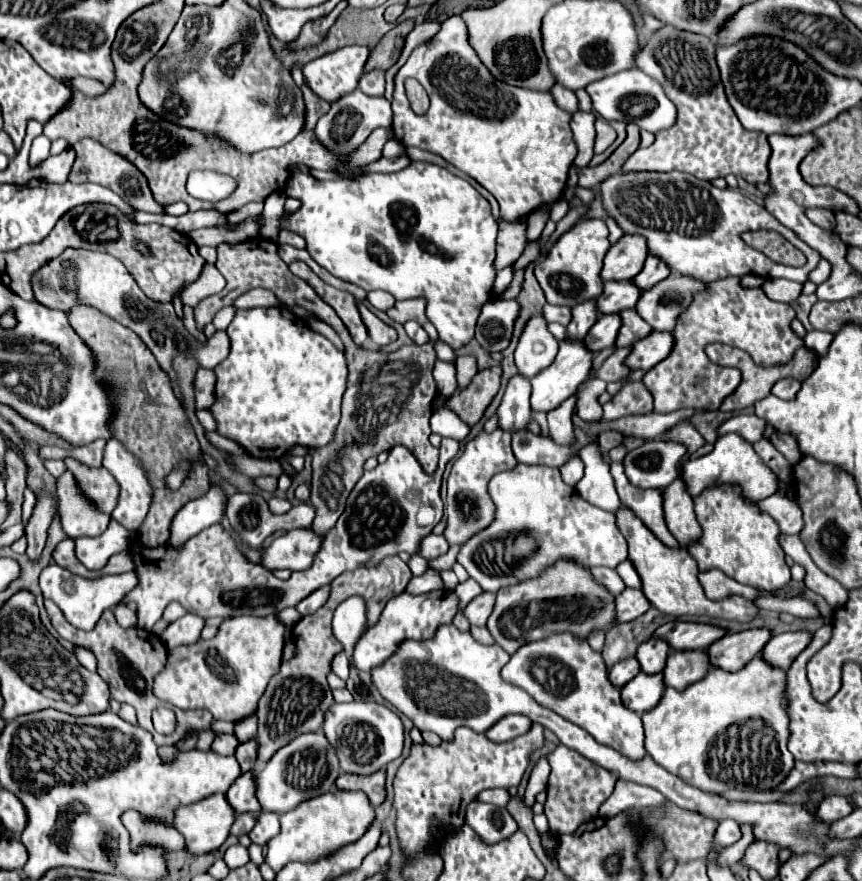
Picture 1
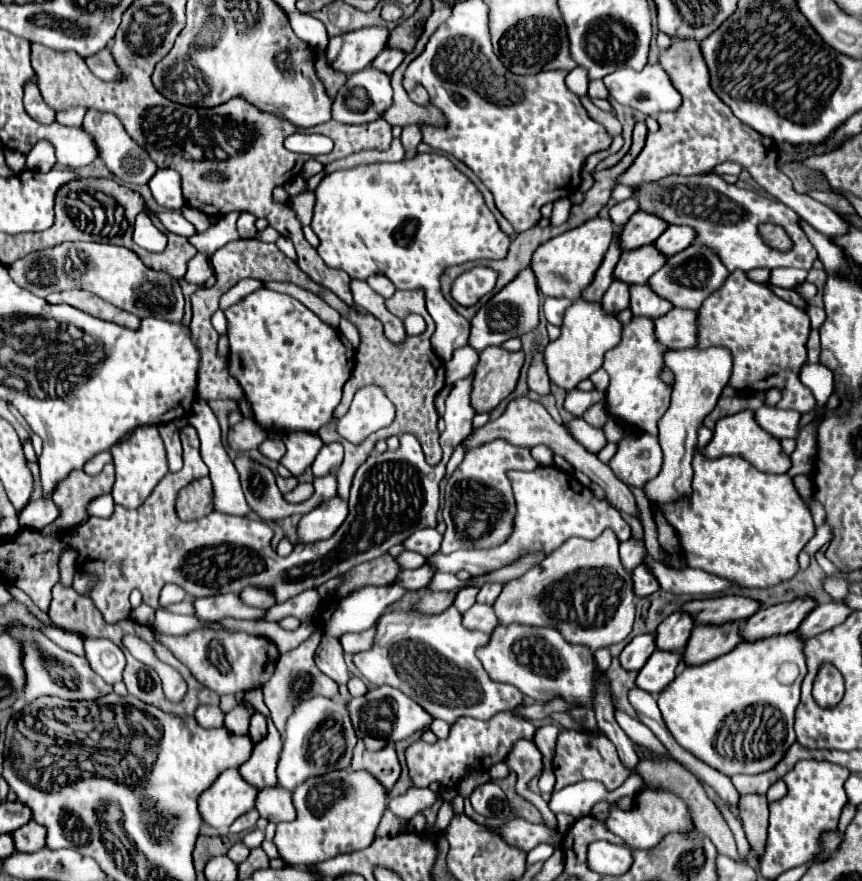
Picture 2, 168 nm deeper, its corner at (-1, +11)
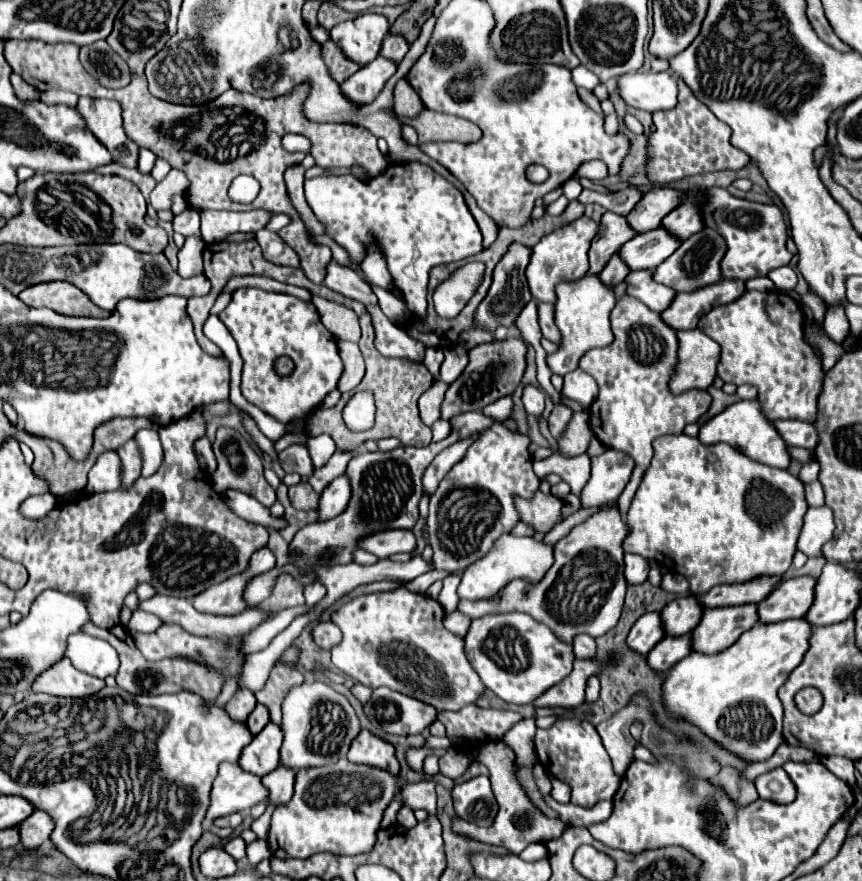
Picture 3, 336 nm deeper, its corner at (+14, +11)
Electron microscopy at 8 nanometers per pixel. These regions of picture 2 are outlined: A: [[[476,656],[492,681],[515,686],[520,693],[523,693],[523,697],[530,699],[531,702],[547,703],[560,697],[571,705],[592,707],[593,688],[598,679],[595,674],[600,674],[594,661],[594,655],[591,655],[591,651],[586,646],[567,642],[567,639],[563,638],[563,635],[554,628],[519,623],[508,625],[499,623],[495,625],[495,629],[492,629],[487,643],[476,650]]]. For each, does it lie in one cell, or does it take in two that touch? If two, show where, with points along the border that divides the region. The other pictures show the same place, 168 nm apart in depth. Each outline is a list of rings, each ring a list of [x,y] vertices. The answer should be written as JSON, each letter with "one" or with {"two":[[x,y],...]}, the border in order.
{"A":"one"}

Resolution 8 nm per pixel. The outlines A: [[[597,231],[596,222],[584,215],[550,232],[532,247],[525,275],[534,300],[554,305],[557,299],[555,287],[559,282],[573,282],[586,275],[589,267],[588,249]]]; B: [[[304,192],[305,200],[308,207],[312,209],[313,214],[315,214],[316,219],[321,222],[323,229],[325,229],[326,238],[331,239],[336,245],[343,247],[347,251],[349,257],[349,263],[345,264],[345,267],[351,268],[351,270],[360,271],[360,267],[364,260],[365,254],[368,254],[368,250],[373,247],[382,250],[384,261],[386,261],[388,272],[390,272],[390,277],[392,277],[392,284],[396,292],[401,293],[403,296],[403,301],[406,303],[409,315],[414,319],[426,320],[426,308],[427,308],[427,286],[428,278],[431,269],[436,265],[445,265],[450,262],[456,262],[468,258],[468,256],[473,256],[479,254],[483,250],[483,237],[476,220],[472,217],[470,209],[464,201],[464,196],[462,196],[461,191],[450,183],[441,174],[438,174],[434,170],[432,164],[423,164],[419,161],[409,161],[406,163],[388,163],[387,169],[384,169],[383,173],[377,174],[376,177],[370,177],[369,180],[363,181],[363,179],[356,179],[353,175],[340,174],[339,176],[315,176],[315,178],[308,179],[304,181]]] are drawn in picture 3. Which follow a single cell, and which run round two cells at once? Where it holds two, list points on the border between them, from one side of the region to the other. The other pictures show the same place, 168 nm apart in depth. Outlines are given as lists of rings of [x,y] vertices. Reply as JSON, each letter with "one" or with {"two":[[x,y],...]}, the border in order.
{"A":"one","B":"one"}

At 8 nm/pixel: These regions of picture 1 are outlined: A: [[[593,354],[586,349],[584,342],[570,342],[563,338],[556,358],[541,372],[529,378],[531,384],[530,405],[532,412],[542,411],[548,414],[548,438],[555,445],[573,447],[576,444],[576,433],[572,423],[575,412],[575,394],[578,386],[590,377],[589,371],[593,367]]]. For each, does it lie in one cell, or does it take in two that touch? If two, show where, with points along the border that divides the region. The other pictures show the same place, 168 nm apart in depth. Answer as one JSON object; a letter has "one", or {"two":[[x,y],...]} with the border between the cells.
{"A":{"two":[[574,396],[569,396],[556,408],[547,413]]}}

